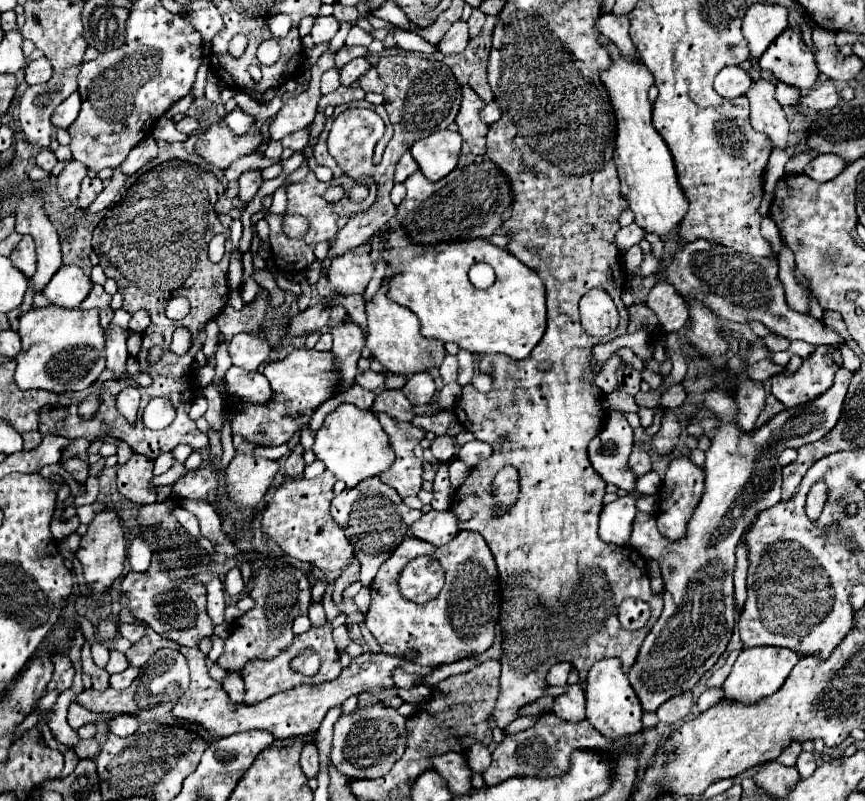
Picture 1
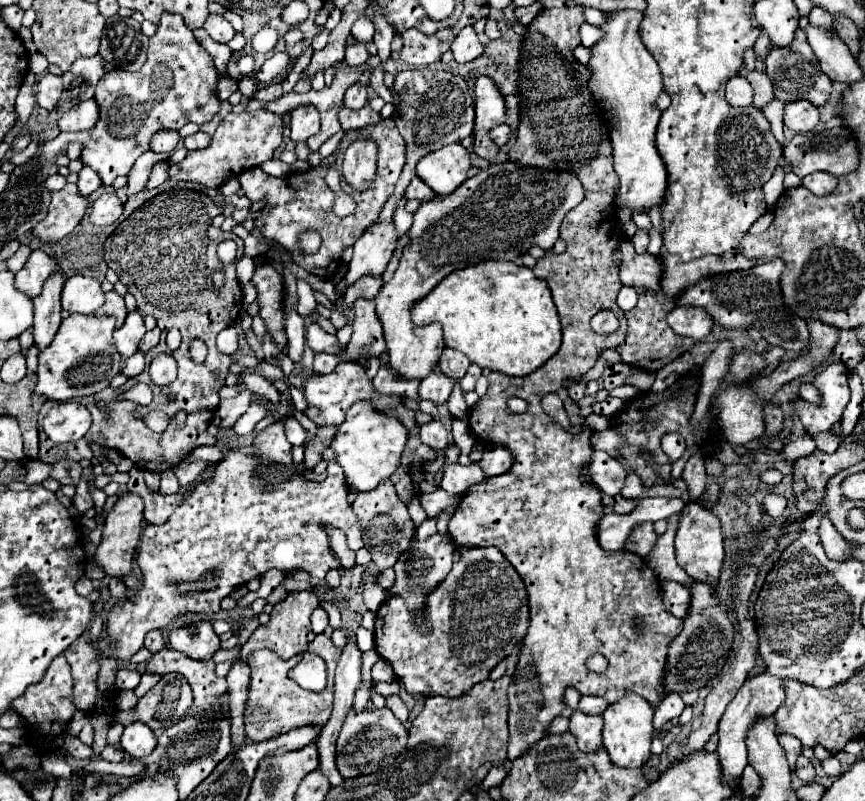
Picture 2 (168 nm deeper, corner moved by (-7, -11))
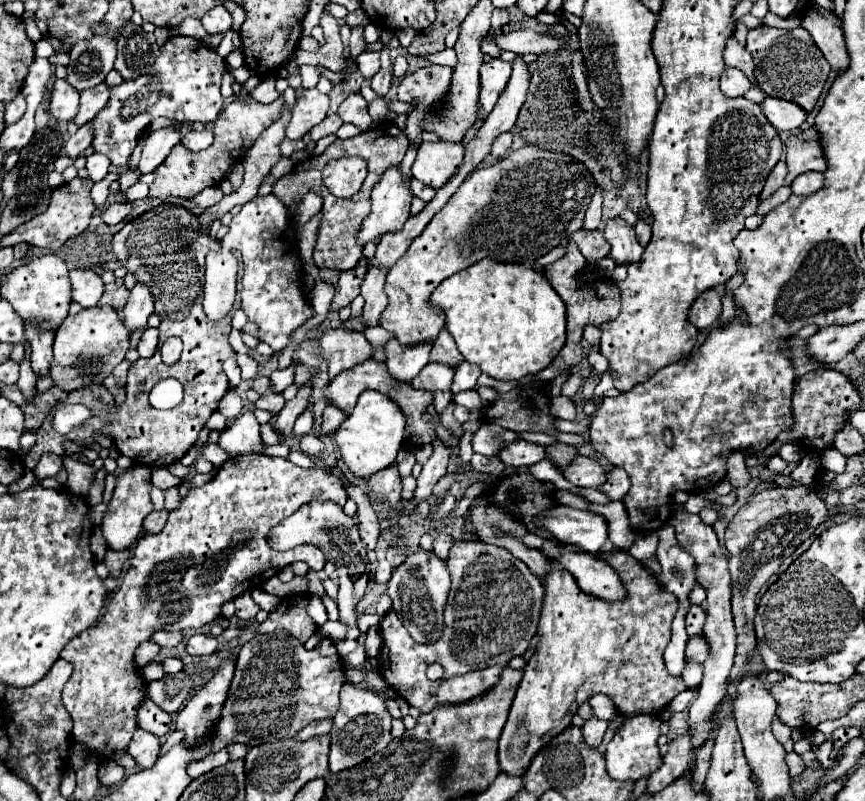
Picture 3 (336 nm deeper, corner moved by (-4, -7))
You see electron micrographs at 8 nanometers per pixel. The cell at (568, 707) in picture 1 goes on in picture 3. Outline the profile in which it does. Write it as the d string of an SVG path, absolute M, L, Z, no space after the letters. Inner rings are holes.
M590 718L590 720L582 726L582 734L584 734L586 744L592 746L592 748L598 748L598 746L602 744L602 738L604 738L606 728L608 728L608 722L606 722L606 720Z

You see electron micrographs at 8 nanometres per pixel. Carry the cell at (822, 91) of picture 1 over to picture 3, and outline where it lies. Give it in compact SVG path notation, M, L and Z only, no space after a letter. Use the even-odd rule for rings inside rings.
M768 96L760 102L760 108L778 132L794 130L806 120L806 112L802 112L802 108L798 104L792 104L792 102L782 100L782 98Z

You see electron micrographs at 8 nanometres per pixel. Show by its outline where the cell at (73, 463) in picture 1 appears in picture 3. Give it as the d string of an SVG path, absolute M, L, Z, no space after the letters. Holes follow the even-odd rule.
M42 454L38 464L36 464L36 468L34 468L34 474L36 474L36 478L48 478L48 476L56 476L60 468L62 468L60 456L56 456L56 454Z

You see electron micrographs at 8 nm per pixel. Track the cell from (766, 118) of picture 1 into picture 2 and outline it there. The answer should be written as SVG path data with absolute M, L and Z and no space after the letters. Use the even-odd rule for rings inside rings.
M741 68L739 72L741 76L745 76L751 86L755 88L755 96L753 96L753 106L763 110L775 96L773 96L773 84L771 80L767 78L767 74L761 74L761 72L747 72L745 68Z

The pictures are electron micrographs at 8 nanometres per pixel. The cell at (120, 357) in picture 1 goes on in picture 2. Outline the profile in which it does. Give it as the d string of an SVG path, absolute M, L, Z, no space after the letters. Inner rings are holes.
M139 312L127 314L125 324L113 332L115 346L117 346L119 354L123 356L123 360L131 358L131 356L137 352L139 340L143 338L145 332L147 332L147 328L143 326L143 316L141 316Z

